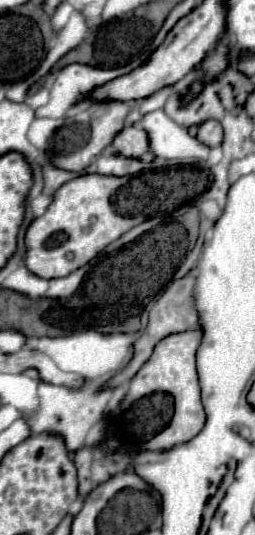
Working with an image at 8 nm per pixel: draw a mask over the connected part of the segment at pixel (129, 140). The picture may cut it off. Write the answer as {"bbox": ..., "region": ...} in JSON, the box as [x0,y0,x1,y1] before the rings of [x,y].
{"bbox":[112,126,148,158],"region":[[[126,126],[116,134],[112,146],[116,148],[116,152],[120,156],[142,158],[148,152],[146,150],[146,132],[140,126]]]}

